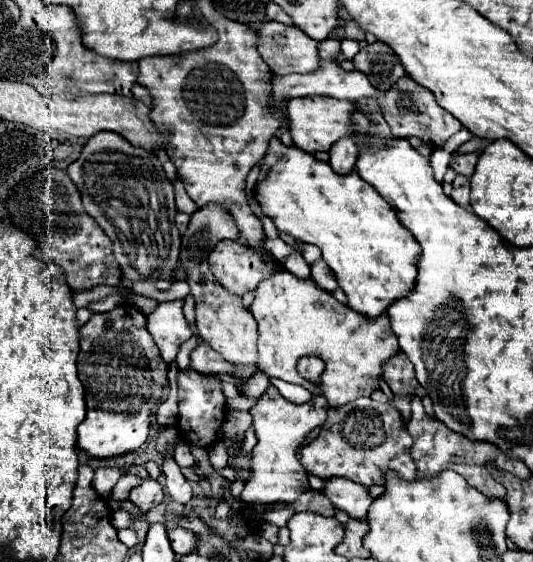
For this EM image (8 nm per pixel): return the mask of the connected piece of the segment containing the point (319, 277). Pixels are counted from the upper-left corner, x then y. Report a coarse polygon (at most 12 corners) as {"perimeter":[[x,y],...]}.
{"perimeter":[[324,260],[312,262],[312,280],[332,292],[338,288],[332,270]]}

